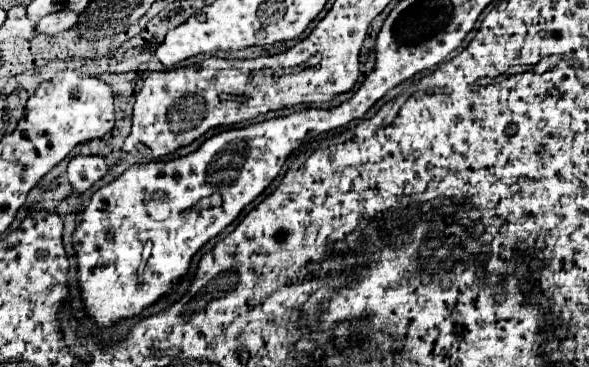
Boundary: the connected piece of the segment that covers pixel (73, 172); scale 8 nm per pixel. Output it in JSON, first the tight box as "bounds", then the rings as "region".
{"bounds":[67,156,109,195],"region":[[[75,156],[67,167],[67,174],[70,183],[78,195],[91,188],[99,178],[105,176],[109,166],[107,166],[107,156]]]}

